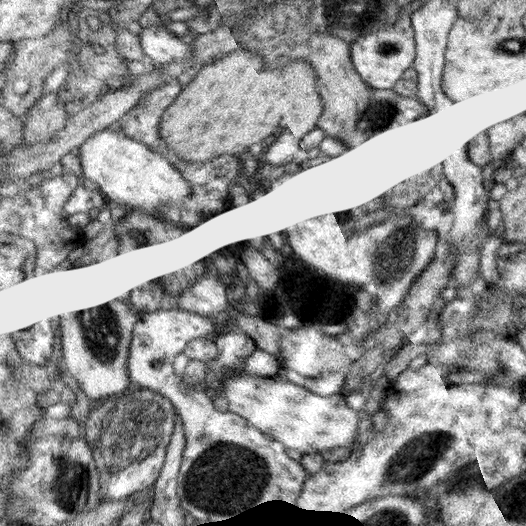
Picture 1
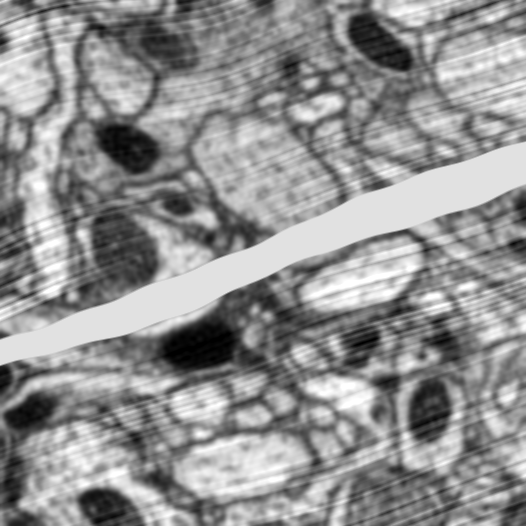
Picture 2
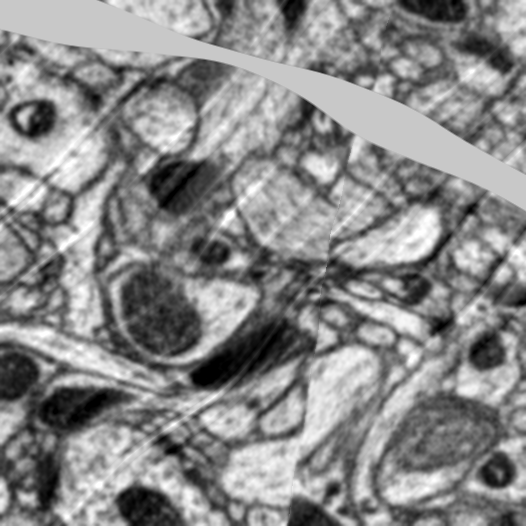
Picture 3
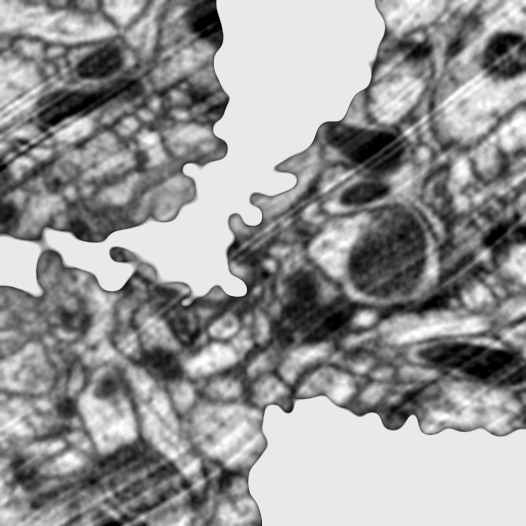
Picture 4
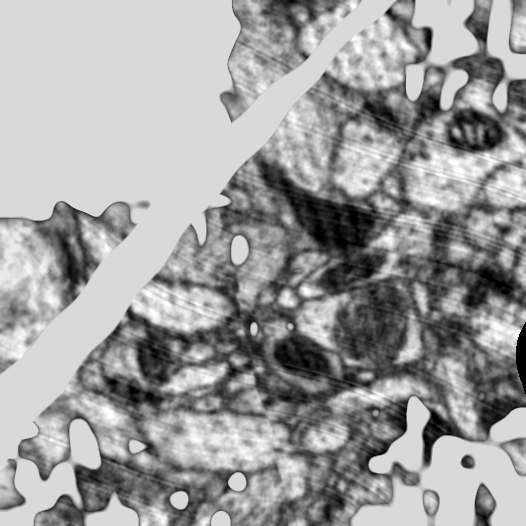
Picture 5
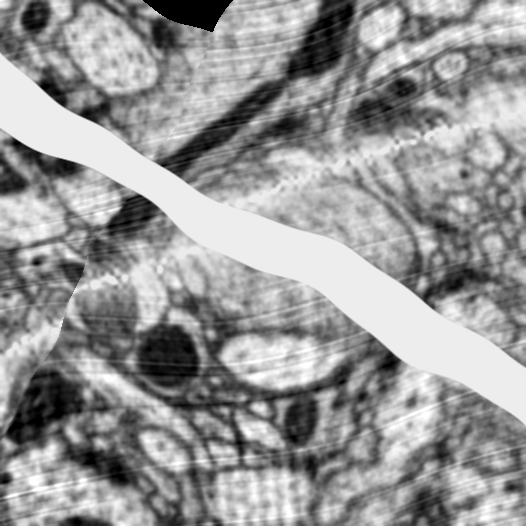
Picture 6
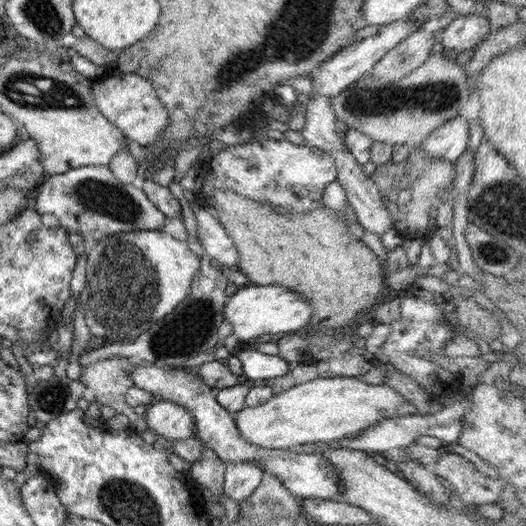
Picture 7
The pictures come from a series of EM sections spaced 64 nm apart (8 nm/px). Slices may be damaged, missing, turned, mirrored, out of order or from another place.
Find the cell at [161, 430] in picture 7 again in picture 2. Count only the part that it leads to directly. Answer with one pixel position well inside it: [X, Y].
[207, 403]

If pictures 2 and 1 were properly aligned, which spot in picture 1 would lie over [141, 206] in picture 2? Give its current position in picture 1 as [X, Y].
[379, 214]

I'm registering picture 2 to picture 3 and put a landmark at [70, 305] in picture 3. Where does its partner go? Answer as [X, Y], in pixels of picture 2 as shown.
[37, 268]

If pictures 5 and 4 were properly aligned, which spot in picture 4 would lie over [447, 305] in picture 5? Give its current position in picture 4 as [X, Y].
[463, 243]

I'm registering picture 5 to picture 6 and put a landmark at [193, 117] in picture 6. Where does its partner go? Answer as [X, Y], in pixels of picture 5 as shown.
[291, 147]

